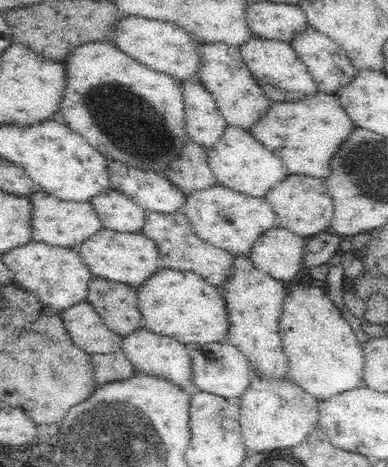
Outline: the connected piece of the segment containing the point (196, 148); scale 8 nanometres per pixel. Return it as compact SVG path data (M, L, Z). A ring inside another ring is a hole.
M192 140L186 144L180 159L172 162L164 177L185 195L216 187L218 183L209 164L207 150Z

